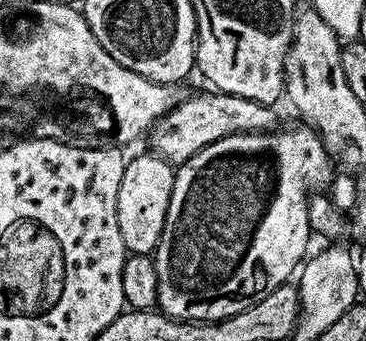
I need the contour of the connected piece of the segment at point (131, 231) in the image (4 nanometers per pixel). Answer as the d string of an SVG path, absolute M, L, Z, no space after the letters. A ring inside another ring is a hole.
M146 152L124 164L121 187L117 187L117 223L121 227L121 239L125 239L128 254L154 254L165 227L165 215L169 211L169 199L175 182L175 169L171 162L154 152Z

